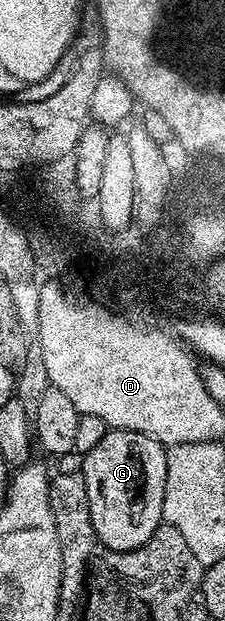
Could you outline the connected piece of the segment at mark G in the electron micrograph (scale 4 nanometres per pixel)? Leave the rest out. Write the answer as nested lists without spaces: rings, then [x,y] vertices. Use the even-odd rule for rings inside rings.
[[[110,429],[90,453],[84,454],[82,461],[85,462],[79,466],[79,472],[85,481],[91,523],[95,527],[95,535],[99,535],[102,543],[114,553],[140,550],[141,545],[147,543],[147,539],[151,539],[153,532],[163,524],[161,512],[167,482],[166,450],[166,446],[142,433]]]

